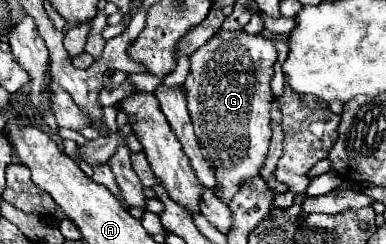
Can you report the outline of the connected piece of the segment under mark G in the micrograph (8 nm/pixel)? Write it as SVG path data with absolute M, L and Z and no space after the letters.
M220 30L190 56L190 62L190 72L184 82L188 112L198 140L214 162L214 174L218 178L218 190L214 194L230 204L230 198L244 182L260 176L266 162L272 134L270 76L276 62L276 48L270 40L250 36L244 30Z

